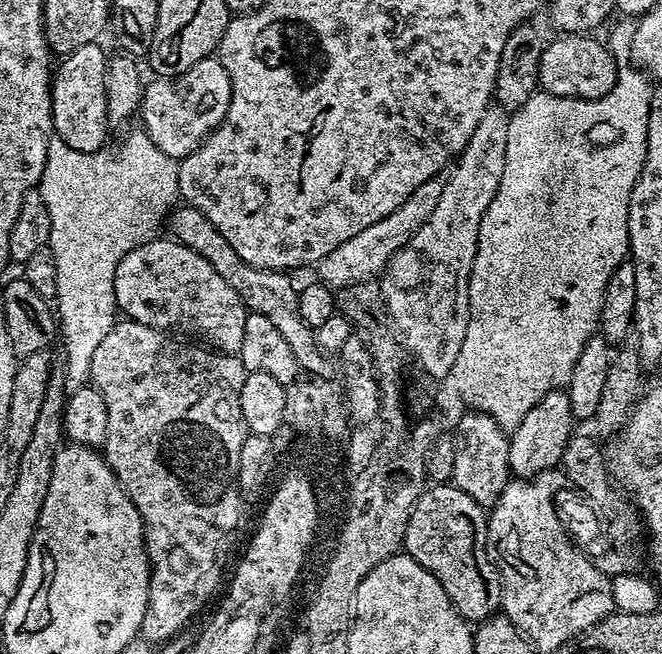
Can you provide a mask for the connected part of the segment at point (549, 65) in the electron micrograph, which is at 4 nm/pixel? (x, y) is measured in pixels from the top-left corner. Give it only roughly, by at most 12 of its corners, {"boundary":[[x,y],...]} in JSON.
{"boundary":[[588,34],[545,43],[540,88],[597,100],[618,65]]}

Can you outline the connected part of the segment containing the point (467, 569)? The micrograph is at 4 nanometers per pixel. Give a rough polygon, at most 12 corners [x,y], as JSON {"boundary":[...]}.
{"boundary":[[449,482],[425,487],[402,548],[469,625],[501,611],[488,518]]}

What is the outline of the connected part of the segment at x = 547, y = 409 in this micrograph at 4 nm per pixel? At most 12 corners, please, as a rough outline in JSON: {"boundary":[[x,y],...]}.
{"boundary":[[567,391],[548,392],[511,429],[512,476],[564,459],[574,435]]}

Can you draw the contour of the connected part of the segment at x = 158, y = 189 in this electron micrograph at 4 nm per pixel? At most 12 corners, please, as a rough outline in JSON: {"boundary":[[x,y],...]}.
{"boundary":[[147,132],[55,134],[38,187],[65,393],[118,323],[114,274],[181,199]]}

